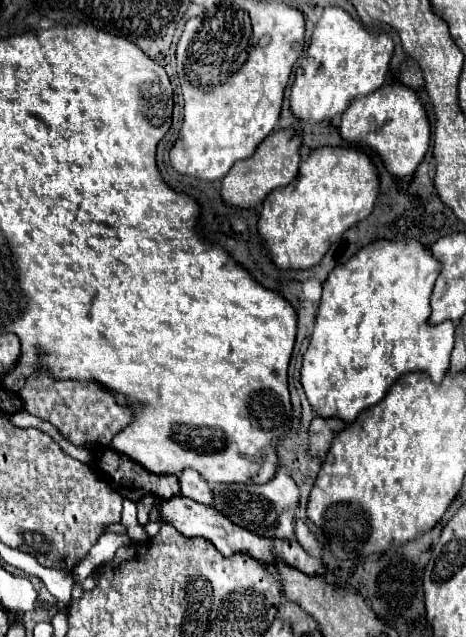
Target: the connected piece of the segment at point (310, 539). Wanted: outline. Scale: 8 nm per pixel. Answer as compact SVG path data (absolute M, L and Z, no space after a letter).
M296 517L296 541L298 541L304 549L312 549L316 555L320 555L320 553L322 553L322 547L318 545L316 537L310 533L308 525L306 525L306 523L302 523L298 517Z

